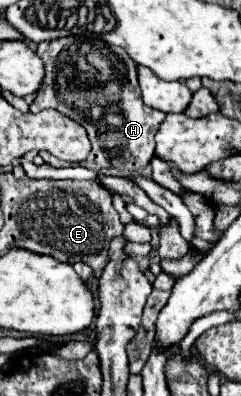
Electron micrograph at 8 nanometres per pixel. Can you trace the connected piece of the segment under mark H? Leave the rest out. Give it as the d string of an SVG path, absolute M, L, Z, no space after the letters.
M82 37L42 41L36 53L44 63L46 75L30 111L56 109L86 127L92 149L80 163L82 167L92 171L118 167L132 175L140 173L154 157L154 135L166 115L142 103L136 75L138 65L128 53L104 41Z

